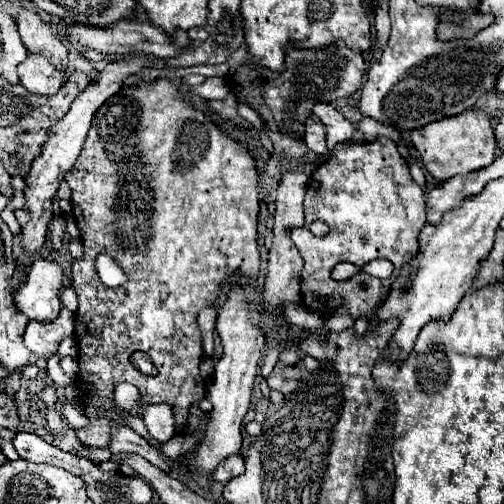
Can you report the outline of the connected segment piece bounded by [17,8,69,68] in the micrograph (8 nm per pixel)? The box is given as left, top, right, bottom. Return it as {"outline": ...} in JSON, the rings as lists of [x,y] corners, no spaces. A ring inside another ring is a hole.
{"outline":[[[21,8],[17,14],[17,26],[29,52],[39,52],[47,56],[55,66],[67,68],[69,48],[65,40],[59,38],[53,26],[47,24],[35,8]]]}

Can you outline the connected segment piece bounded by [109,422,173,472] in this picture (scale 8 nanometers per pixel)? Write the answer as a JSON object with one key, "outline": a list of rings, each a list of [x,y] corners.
{"outline":[[[111,422],[111,444],[109,444],[109,450],[113,454],[123,454],[123,452],[133,452],[133,454],[139,454],[143,456],[145,460],[149,460],[151,464],[163,468],[165,472],[171,470],[173,464],[165,462],[161,456],[159,456],[159,450],[149,446],[149,442],[145,438],[141,438],[137,432],[133,432],[129,426],[125,424],[117,424],[117,422]]]}

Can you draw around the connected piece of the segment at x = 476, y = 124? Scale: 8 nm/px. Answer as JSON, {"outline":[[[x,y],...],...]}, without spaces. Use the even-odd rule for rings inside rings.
{"outline":[[[469,108],[469,112],[461,112],[461,116],[437,120],[437,124],[427,124],[425,128],[415,128],[411,132],[411,142],[417,148],[425,170],[441,182],[449,180],[455,174],[469,174],[473,170],[489,166],[497,152],[497,140],[495,130],[491,128],[491,120],[479,108]]]}

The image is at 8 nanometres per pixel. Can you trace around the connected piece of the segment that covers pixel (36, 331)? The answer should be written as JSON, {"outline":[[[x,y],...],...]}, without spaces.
{"outline":[[[63,308],[61,318],[57,318],[55,322],[31,320],[23,334],[23,342],[37,356],[51,356],[57,352],[57,348],[65,336],[73,336],[75,324],[77,324],[75,314],[69,312],[67,308]]]}

